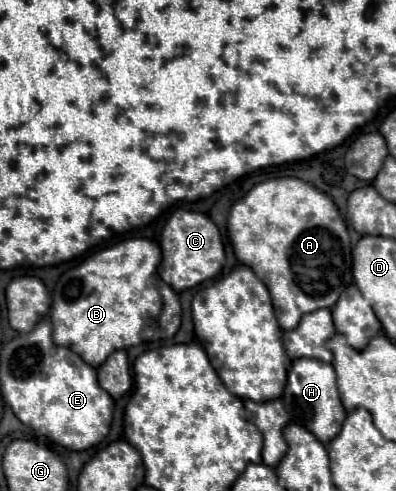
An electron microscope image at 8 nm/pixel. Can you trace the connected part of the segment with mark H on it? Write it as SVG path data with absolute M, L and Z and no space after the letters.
M314 358L294 360L292 370L288 374L288 384L282 394L282 402L286 404L290 420L298 426L304 426L322 444L328 444L330 440L334 440L334 436L338 436L346 420L346 410L342 406L338 386L336 386L336 372L332 364L326 364L322 360L314 360Z

